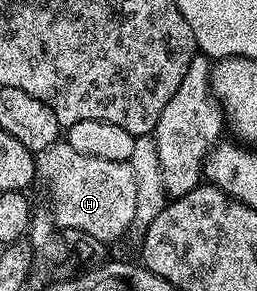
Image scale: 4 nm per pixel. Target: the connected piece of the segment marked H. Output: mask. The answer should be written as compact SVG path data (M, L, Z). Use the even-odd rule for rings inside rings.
M59 141L37 152L36 175L50 190L49 214L59 228L67 227L78 235L88 234L107 245L131 228L136 213L136 173L132 173L130 163L84 157L72 145Z

